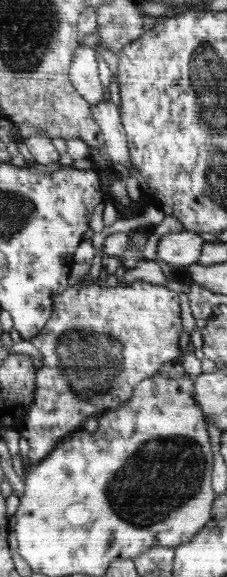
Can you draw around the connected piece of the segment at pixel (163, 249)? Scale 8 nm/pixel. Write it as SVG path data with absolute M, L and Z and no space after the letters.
M183 230L178 233L165 234L160 237L155 261L165 263L173 269L182 269L197 263L201 249L206 241L197 232Z

